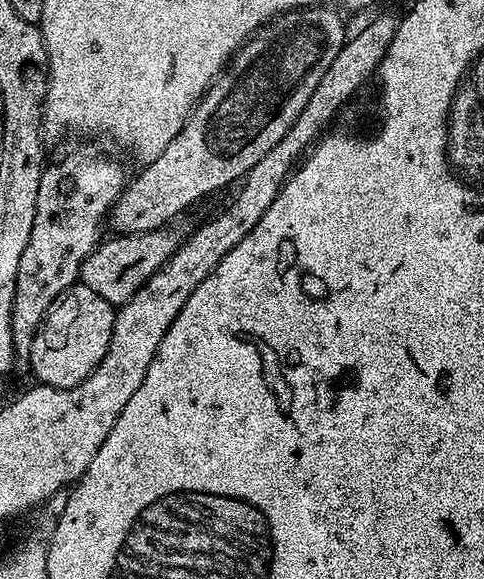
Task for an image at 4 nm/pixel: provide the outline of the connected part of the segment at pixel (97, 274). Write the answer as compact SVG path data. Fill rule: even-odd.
M165 226L149 232L116 234L111 237L113 240L101 239L96 249L82 262L79 283L114 306L125 304L180 247L182 236L174 229Z

